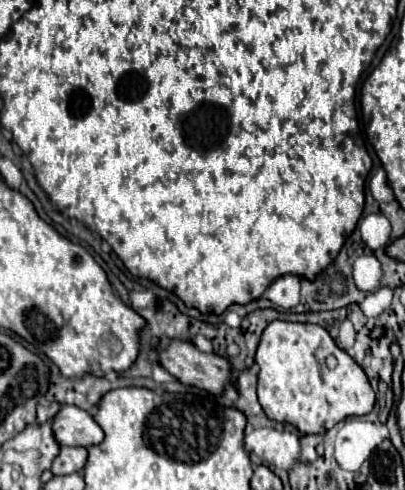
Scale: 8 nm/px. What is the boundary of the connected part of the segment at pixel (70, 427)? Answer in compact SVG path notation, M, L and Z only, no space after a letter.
M62 406L54 418L54 434L62 446L96 446L104 440L96 420L78 406Z

